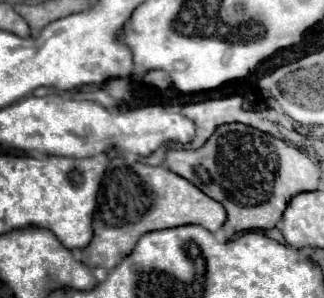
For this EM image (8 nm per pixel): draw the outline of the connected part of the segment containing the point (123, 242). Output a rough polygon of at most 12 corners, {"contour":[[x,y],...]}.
{"contour":[[116,157],[98,191],[88,267],[114,269],[144,233],[226,209],[166,167]]}

